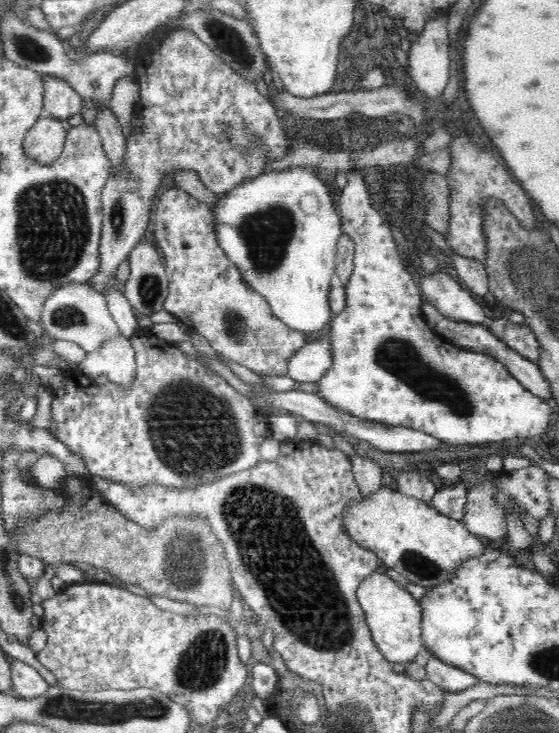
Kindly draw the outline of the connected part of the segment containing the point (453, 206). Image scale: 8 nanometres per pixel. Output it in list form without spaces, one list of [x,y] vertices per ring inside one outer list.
[[[465,135],[452,137],[449,142],[452,148],[451,163],[445,174],[450,189],[449,230],[443,234],[443,243],[452,250],[455,257],[475,258],[485,264],[485,236],[482,233],[479,208],[486,198],[499,198],[514,213],[525,228],[530,228],[534,218],[534,210],[530,207],[529,197],[525,190],[517,184],[512,174],[506,171],[496,156],[486,149],[481,149]]]

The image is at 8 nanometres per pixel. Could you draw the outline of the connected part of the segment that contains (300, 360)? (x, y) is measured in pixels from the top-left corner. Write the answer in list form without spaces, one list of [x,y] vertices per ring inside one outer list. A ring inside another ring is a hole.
[[[330,337],[306,343],[290,362],[288,376],[295,382],[318,382],[334,366],[334,351]]]

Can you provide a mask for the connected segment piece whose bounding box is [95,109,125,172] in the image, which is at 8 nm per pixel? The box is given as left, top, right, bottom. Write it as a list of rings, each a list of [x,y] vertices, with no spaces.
[[[111,109],[100,110],[98,118],[95,118],[97,132],[100,133],[103,148],[106,151],[108,160],[112,161],[112,172],[122,170],[119,164],[125,149],[124,131],[120,126],[120,121],[114,118],[114,115]]]

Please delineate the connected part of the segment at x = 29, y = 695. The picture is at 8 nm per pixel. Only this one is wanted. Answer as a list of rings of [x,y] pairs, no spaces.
[[[17,659],[10,665],[10,681],[12,694],[18,699],[37,699],[50,688],[38,670]]]

